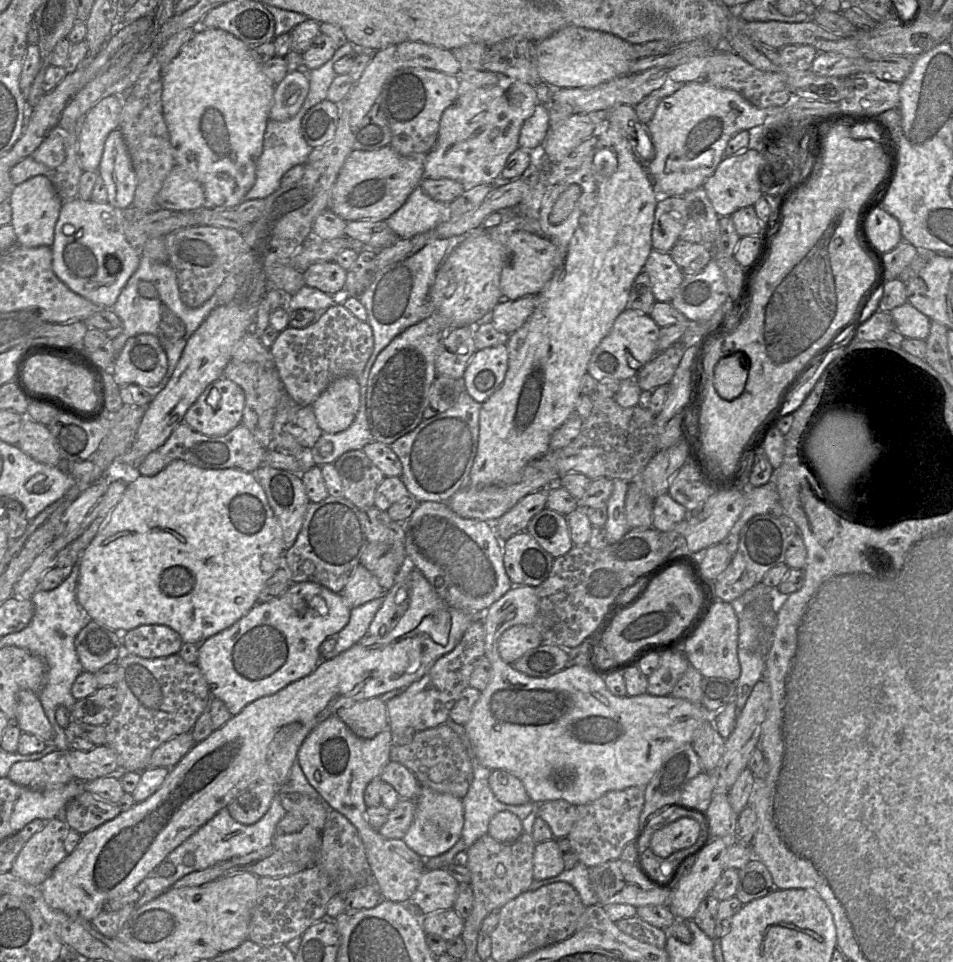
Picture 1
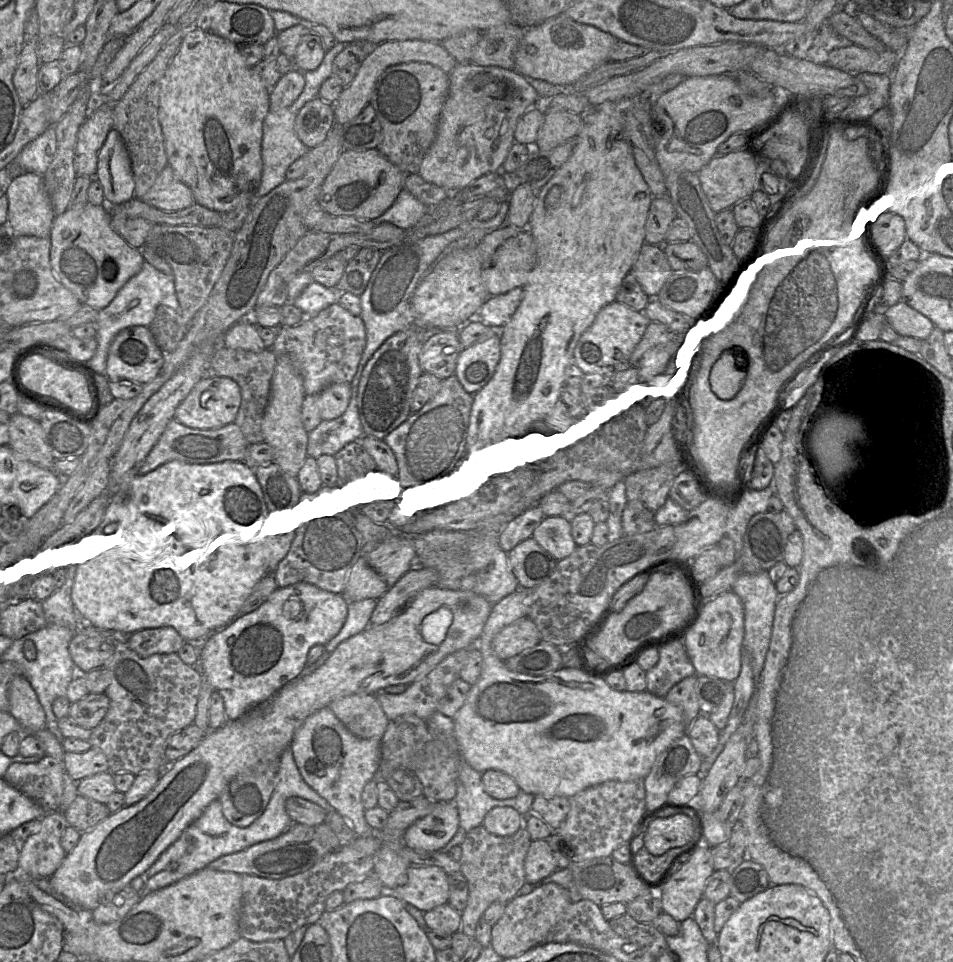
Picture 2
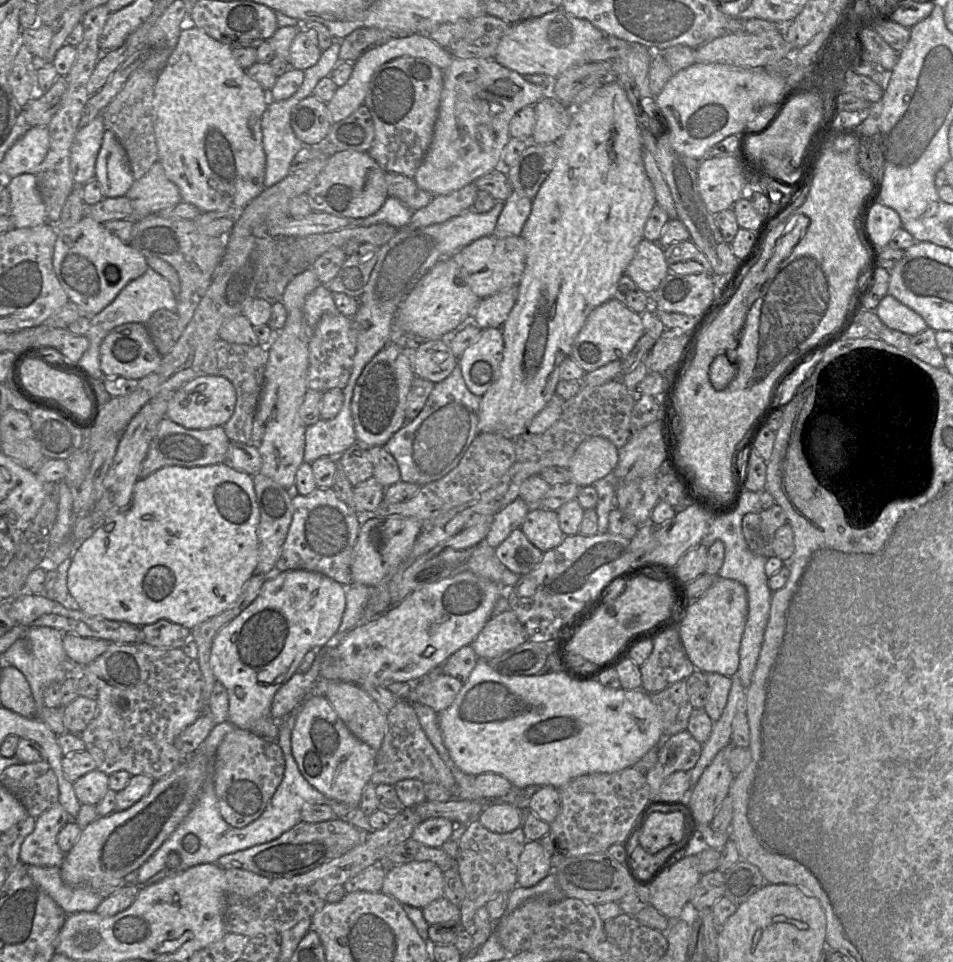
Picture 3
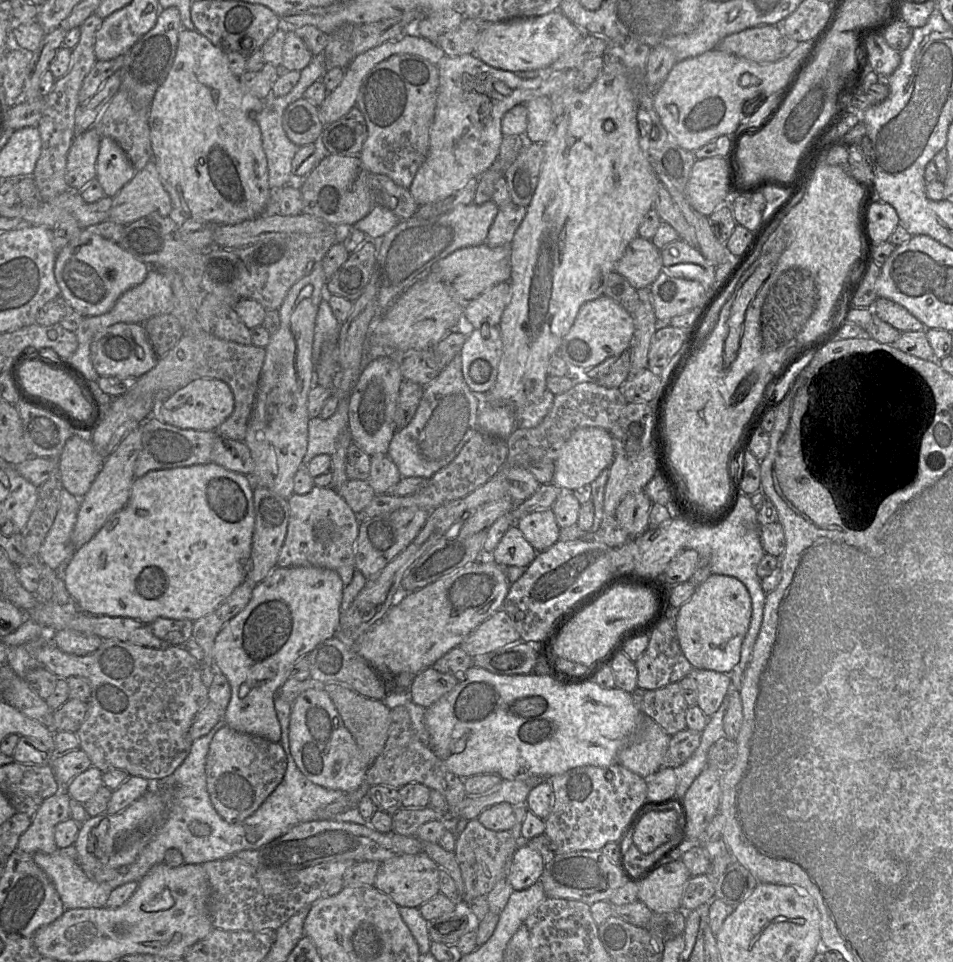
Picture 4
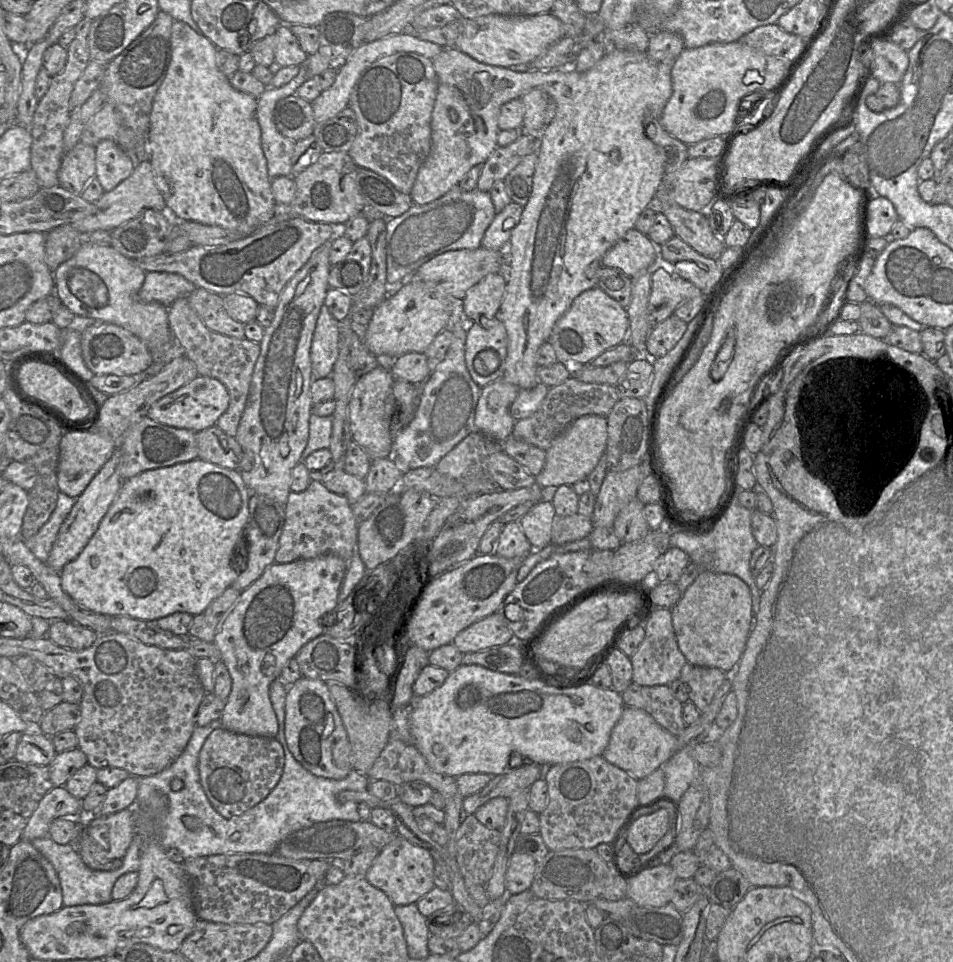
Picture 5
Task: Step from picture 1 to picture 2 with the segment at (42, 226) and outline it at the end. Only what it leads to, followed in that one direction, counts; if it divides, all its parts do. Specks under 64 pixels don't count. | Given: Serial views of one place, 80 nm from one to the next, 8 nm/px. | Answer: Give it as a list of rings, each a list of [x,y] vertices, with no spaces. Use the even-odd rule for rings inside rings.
[[[23,173],[7,188],[8,221],[11,233],[22,236],[49,237],[56,217],[44,189],[42,175]]]

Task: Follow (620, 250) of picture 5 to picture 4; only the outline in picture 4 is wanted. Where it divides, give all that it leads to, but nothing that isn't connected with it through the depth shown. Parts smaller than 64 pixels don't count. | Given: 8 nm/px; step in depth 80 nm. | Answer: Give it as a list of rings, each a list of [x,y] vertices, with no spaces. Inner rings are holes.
[[[637,236],[627,246],[616,271],[635,289],[649,288],[662,271],[661,250],[651,240]]]

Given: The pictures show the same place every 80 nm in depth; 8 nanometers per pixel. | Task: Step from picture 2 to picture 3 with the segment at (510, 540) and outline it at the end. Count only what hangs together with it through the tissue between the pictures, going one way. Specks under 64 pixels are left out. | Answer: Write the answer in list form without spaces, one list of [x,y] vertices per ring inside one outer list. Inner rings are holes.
[[[521,498],[506,505],[494,515],[485,537],[486,542],[495,549],[513,530],[521,527],[530,509],[531,507]]]

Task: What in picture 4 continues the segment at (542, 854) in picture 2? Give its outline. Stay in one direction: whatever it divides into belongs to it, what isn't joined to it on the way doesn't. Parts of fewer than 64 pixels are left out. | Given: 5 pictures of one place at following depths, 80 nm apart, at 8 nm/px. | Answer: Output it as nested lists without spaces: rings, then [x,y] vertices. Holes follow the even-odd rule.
[[[523,842],[517,848],[508,872],[508,881],[515,891],[524,890],[541,877],[545,861],[537,851]]]

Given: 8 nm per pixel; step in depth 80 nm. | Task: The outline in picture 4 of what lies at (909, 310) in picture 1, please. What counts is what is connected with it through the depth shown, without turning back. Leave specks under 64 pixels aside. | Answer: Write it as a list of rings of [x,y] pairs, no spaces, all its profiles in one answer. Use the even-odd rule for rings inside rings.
[[[878,298],[873,306],[873,312],[901,333],[926,329],[926,326],[906,308],[887,298]]]

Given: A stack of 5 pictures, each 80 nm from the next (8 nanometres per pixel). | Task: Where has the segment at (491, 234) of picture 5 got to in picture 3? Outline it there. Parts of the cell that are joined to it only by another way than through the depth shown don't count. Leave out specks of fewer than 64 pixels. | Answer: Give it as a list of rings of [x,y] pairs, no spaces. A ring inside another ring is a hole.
[[[516,192],[504,202],[493,235],[498,238],[520,236],[532,209],[532,201]]]

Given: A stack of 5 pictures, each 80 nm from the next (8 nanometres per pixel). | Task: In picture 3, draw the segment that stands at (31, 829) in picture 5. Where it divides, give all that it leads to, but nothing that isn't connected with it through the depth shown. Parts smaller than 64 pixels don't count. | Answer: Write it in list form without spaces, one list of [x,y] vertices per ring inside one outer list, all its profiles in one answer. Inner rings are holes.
[[[60,802],[39,815],[33,832],[21,845],[21,863],[26,866],[60,866],[66,853],[58,846],[57,837],[63,826],[70,820],[70,815]]]

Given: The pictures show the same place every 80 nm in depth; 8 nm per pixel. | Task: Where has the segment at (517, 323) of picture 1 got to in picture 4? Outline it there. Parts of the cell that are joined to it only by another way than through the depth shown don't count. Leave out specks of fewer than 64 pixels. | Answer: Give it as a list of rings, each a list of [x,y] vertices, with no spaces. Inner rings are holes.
[[[501,282],[467,302],[464,316],[475,329],[480,329],[484,324],[498,326],[511,297],[510,282]]]

